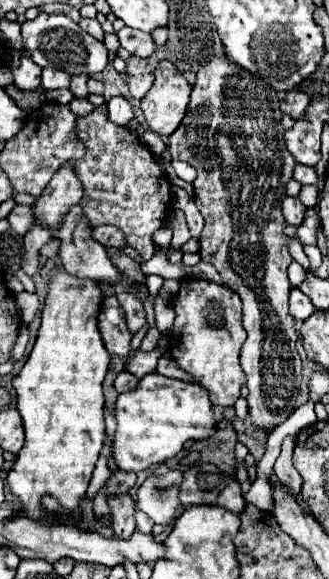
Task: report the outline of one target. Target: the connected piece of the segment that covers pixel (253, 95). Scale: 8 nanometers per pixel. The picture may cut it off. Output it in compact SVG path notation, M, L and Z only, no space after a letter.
M221 55L213 57L197 71L197 83L193 85L187 113L177 131L169 137L171 159L185 161L197 169L193 199L205 219L205 227L199 237L201 261L215 265L225 285L235 289L243 301L243 329L247 331L247 341L241 349L241 367L247 377L245 385L249 387L249 419L253 429L261 433L269 433L287 421L295 409L295 397L301 385L301 359L293 327L295 321L289 315L287 303L291 291L287 267L293 257L289 253L289 239L285 235L287 223L281 211L285 185L293 177L295 159L291 159L285 147L281 115L277 91L237 63L231 63L227 55Z

